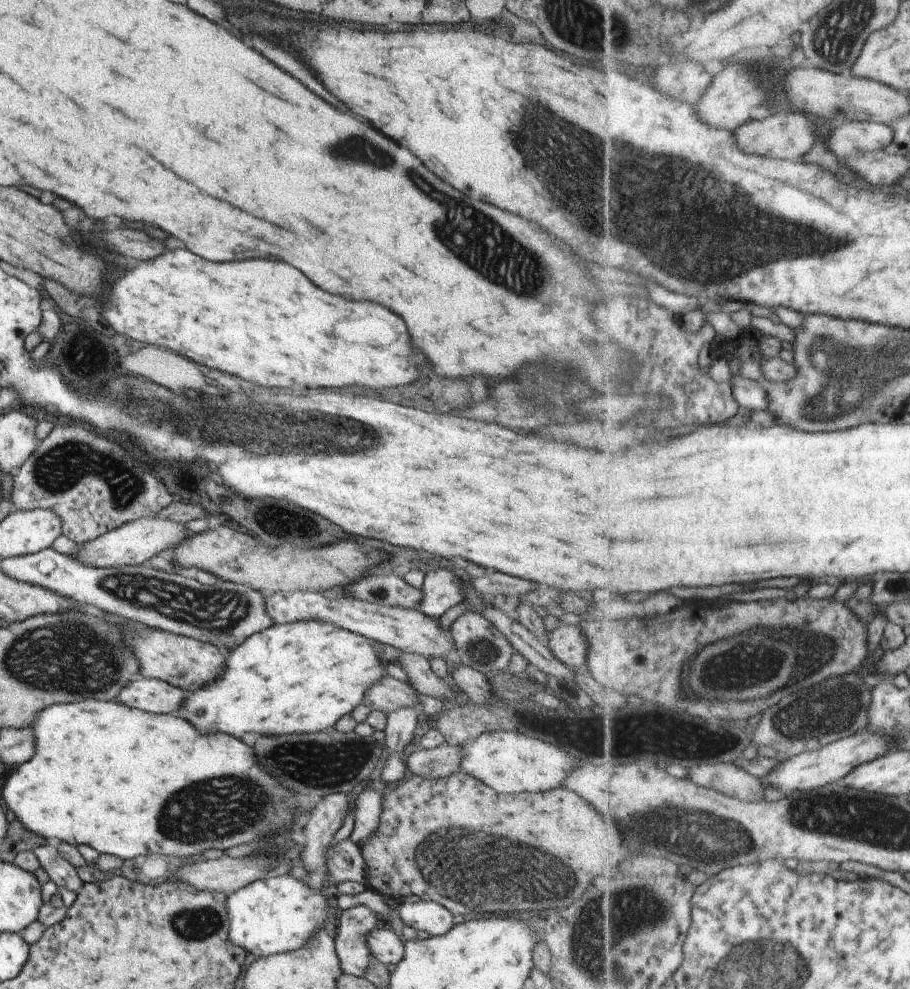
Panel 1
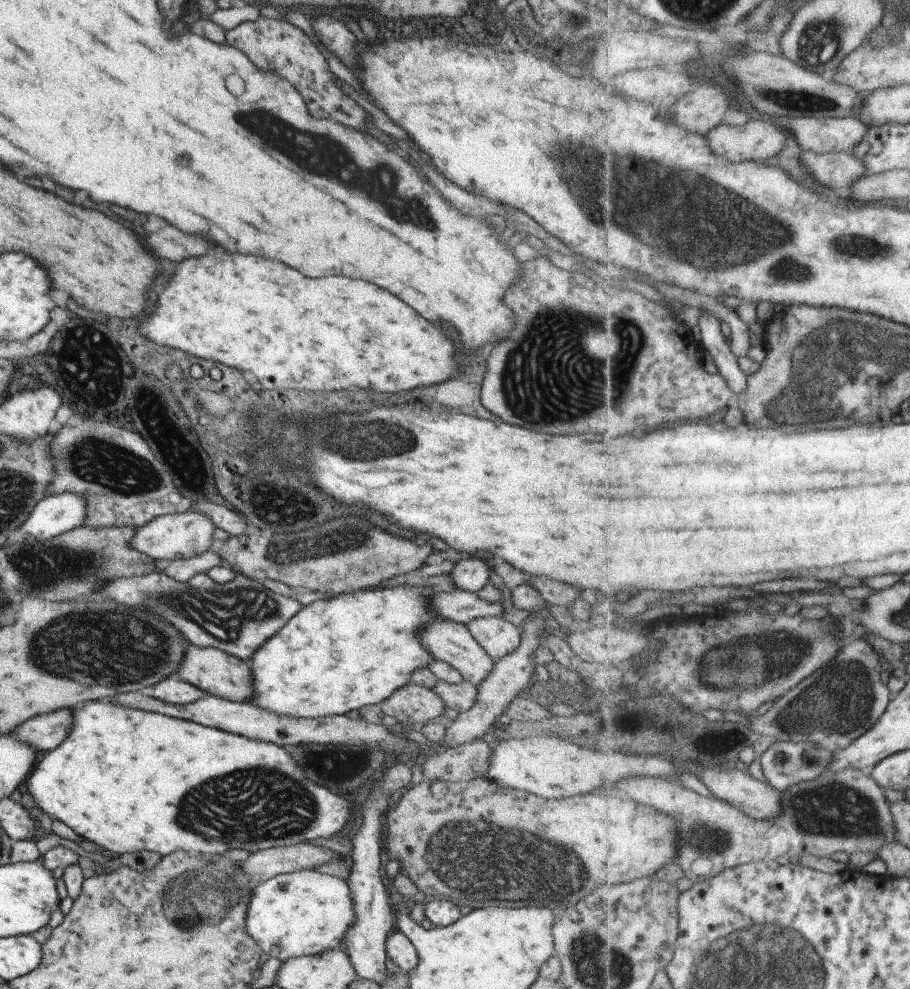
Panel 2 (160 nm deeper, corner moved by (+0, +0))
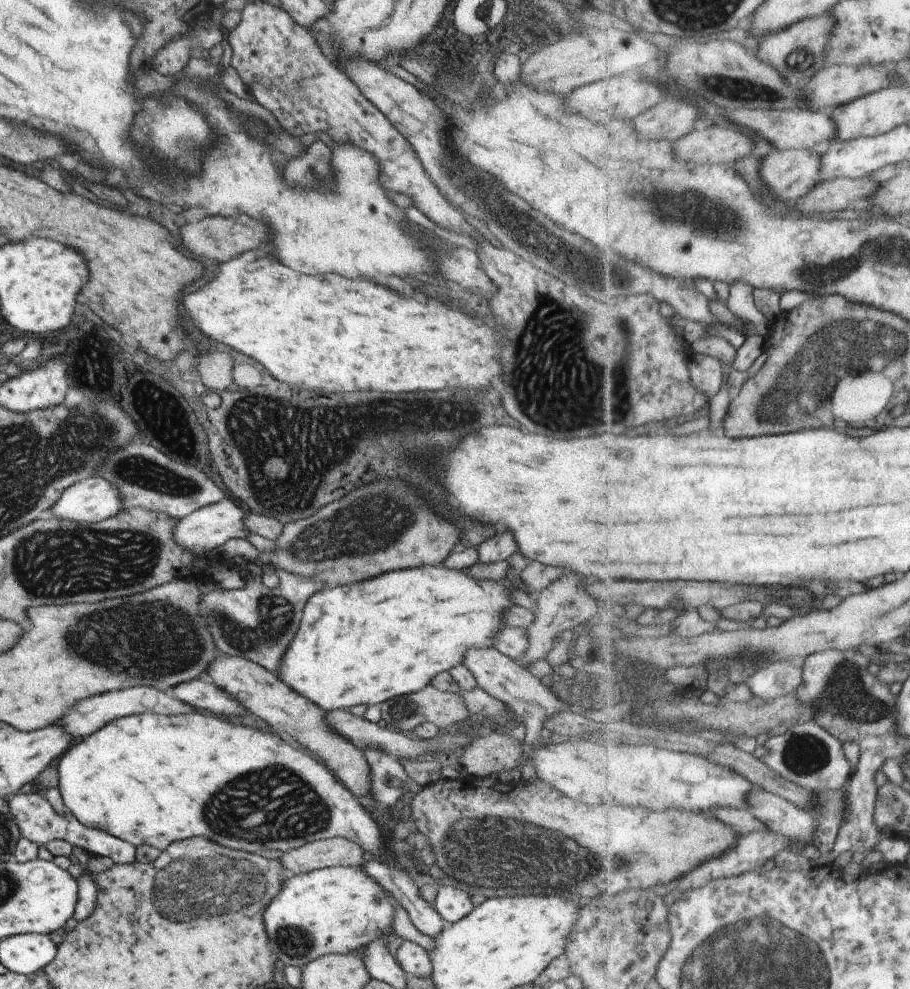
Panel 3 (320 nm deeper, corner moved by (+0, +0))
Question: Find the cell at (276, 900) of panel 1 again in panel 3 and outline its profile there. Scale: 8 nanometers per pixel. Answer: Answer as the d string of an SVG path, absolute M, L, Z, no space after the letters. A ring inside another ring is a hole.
M332 866L305 874L288 874L285 880L282 880L282 888L265 906L262 914L271 952L275 952L275 956L283 964L300 968L323 955L359 953L372 940L383 940L383 936L393 933L393 906L389 901L390 895L372 877L362 872L360 867Z

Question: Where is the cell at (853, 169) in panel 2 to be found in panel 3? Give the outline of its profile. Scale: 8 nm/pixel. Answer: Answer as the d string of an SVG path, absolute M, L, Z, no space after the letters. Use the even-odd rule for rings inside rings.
M777 149L765 155L760 164L758 174L764 186L779 200L789 205L795 202L804 194L812 191L812 188L823 181L820 178L820 168L822 156L809 154L807 149Z

